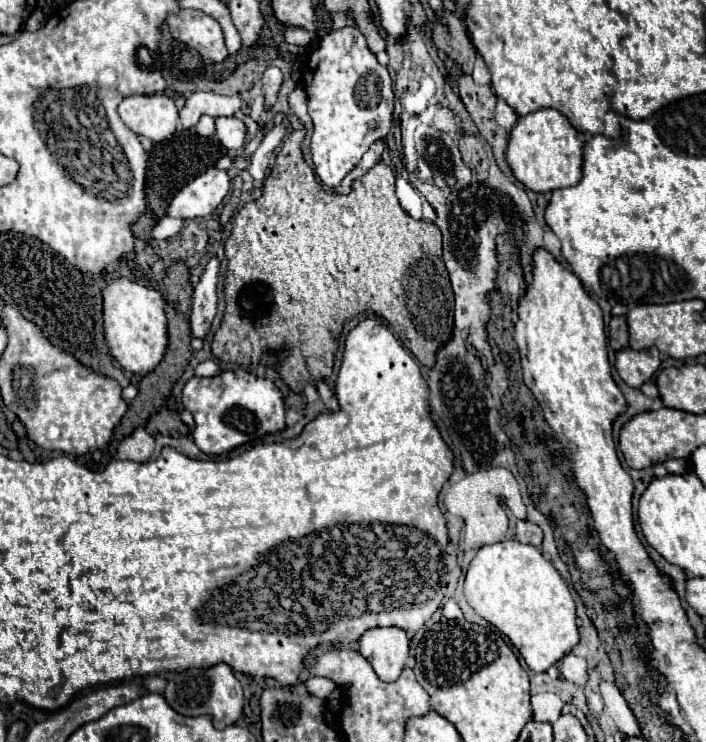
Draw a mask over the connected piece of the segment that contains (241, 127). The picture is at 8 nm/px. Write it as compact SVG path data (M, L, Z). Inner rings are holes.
M217 118L217 140L227 150L243 148L247 142L247 128L239 118Z

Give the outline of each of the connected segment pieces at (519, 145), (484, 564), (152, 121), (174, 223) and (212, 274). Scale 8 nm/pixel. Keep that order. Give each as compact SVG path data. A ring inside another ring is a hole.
M537 110L519 120L509 130L507 164L513 176L533 192L553 192L557 188L573 186L581 180L581 162L585 136L571 126L571 122L557 110Z
M505 540L483 546L467 570L465 598L479 616L509 636L533 672L547 672L579 644L575 600L555 566L531 544Z
M165 94L129 96L119 104L121 120L153 144L169 140L177 130L179 112L175 102Z
M165 216L159 220L159 224L153 228L153 238L155 240L165 240L165 238L171 238L171 236L177 236L183 228L183 220L181 218L171 218L171 216Z
M211 258L209 264L205 266L205 272L195 286L193 292L193 308L191 308L191 334L193 338L205 338L211 322L217 314L217 274L219 274L219 260Z

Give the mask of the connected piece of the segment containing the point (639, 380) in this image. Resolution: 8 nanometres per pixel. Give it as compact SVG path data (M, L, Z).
M625 348L617 352L617 360L615 360L615 368L619 376L631 388L641 388L647 380L651 380L651 376L657 372L659 366L661 366L661 358L657 348L649 348L645 352L635 352L631 348Z

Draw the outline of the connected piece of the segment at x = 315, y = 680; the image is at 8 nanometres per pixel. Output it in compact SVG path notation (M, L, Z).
M313 677L304 682L308 692L324 701L327 701L337 685L328 678Z

